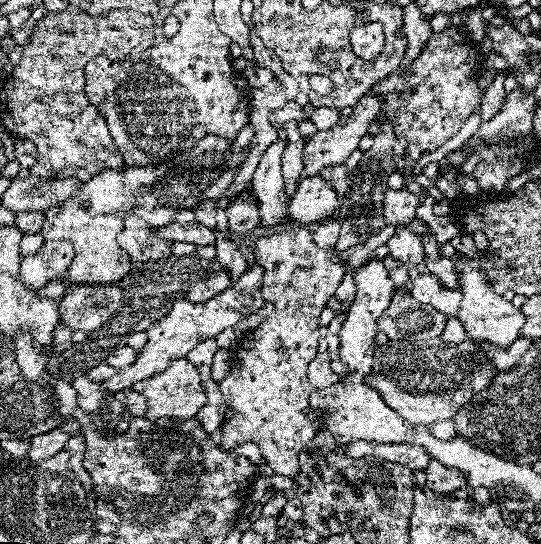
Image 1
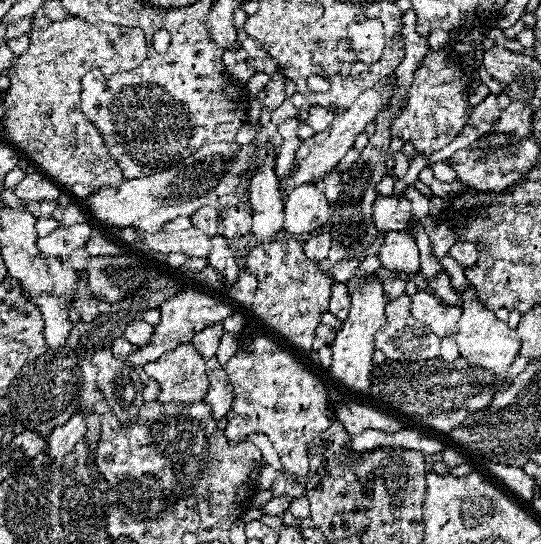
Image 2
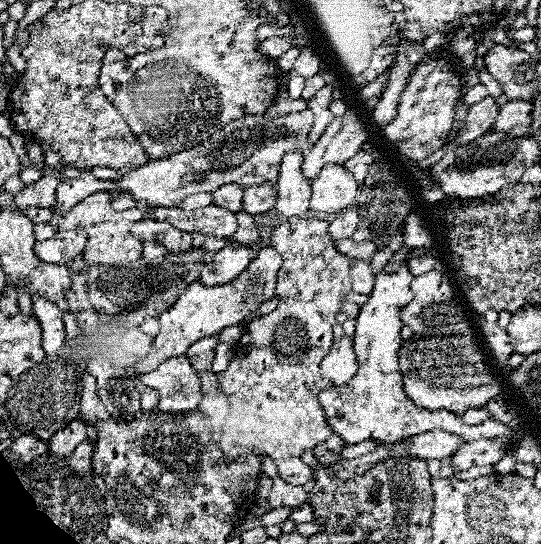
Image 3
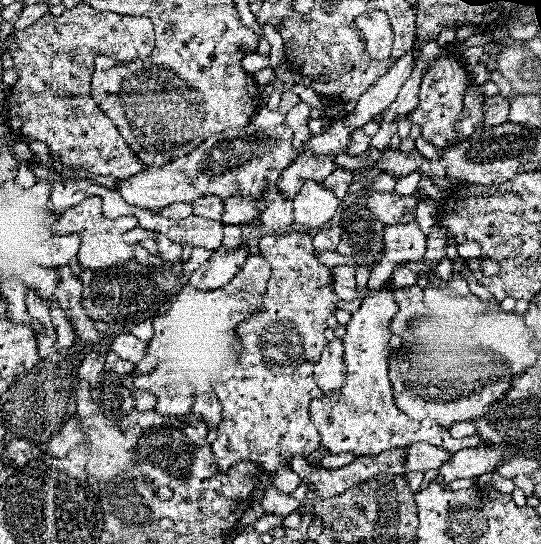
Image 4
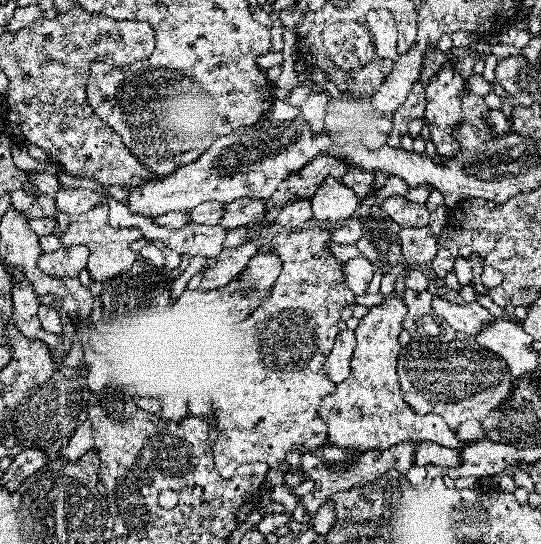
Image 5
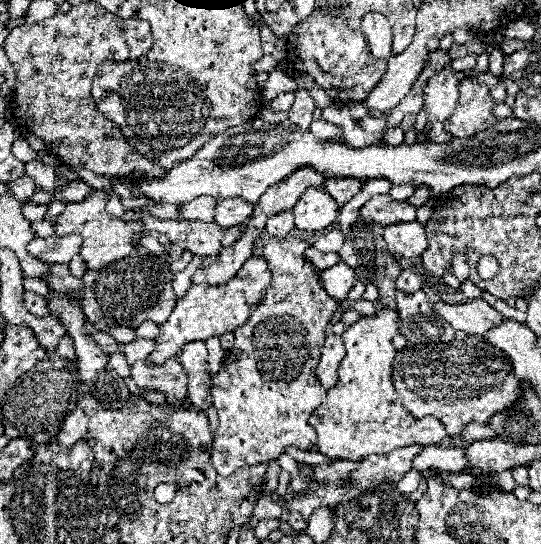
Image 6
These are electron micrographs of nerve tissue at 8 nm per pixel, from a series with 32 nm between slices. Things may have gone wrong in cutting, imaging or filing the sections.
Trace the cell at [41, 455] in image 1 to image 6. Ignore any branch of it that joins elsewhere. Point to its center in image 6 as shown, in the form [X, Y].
[74, 428]

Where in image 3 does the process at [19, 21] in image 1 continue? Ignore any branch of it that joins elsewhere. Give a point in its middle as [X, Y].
[37, 11]

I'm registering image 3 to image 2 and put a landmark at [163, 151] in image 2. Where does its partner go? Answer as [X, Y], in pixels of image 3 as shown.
[186, 129]

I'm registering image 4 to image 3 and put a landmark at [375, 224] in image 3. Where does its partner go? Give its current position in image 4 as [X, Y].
[356, 237]

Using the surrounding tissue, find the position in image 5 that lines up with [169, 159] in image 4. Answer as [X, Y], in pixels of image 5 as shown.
[172, 166]

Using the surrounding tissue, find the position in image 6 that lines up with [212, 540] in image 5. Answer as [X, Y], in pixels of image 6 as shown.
[209, 536]

